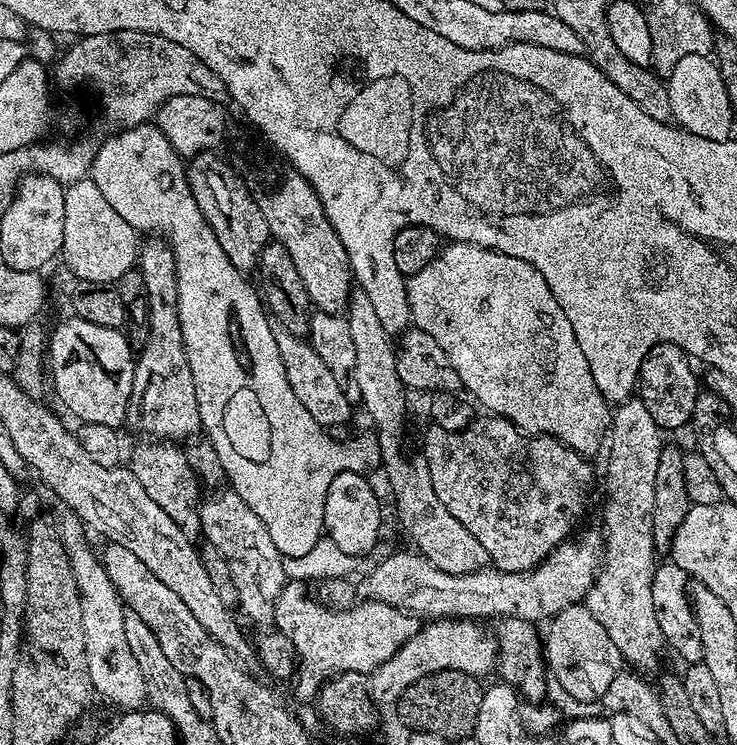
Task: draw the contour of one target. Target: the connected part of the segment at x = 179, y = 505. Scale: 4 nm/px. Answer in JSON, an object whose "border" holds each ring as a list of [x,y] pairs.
{"border":[[[155,438],[141,439],[141,444],[132,452],[130,467],[134,478],[142,482],[146,494],[170,514],[170,519],[178,522],[178,530],[193,538],[201,535],[200,506],[202,503],[202,485],[196,478],[196,472],[187,462],[184,448],[179,443]]]}

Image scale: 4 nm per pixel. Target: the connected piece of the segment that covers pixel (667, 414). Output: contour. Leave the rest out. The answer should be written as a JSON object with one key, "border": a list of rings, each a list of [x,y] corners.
{"border":[[[656,344],[648,351],[646,358],[640,364],[638,377],[638,398],[650,410],[650,418],[658,422],[662,430],[680,428],[691,421],[694,414],[694,402],[702,391],[698,372],[694,369],[693,361],[687,351],[678,344]]]}

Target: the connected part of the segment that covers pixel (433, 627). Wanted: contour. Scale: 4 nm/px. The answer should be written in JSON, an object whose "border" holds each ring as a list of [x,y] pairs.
{"border":[[[436,618],[425,623],[402,645],[386,662],[382,662],[370,676],[370,695],[378,706],[395,705],[410,685],[418,682],[418,678],[426,678],[438,670],[462,670],[477,678],[484,678],[488,671],[495,669],[498,664],[498,649],[495,635],[483,628],[483,623],[472,618]]]}

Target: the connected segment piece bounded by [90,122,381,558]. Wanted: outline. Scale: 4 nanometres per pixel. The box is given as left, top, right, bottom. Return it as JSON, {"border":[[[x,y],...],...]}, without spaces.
{"border":[[[145,122],[137,125],[136,128],[123,129],[119,134],[112,134],[112,137],[104,145],[101,143],[97,147],[96,157],[92,159],[90,177],[97,184],[98,189],[102,190],[106,201],[110,202],[114,210],[118,210],[118,214],[122,214],[122,218],[126,218],[126,222],[130,222],[130,226],[135,228],[137,233],[151,234],[153,237],[164,240],[172,247],[176,263],[176,281],[178,282],[178,322],[182,326],[182,342],[186,350],[186,358],[190,362],[190,374],[194,374],[194,390],[198,398],[200,423],[203,431],[205,433],[208,431],[207,443],[212,444],[214,450],[218,450],[218,458],[222,458],[222,470],[231,491],[237,492],[242,498],[242,502],[246,502],[246,506],[250,506],[250,510],[254,510],[254,514],[258,514],[258,518],[262,518],[262,522],[266,522],[266,530],[270,530],[270,538],[274,542],[274,546],[278,546],[281,556],[302,558],[302,554],[307,554],[313,548],[314,542],[318,542],[325,535],[324,511],[326,510],[326,490],[330,490],[330,482],[334,482],[334,478],[338,478],[338,474],[343,472],[364,472],[365,470],[379,469],[381,466],[376,463],[376,452],[372,452],[372,460],[368,460],[368,448],[376,448],[379,438],[360,440],[360,444],[342,446],[340,438],[332,437],[328,433],[331,431],[326,430],[325,425],[319,424],[310,414],[310,410],[306,410],[306,406],[302,402],[298,402],[298,398],[294,398],[294,390],[290,390],[290,382],[286,378],[286,366],[282,366],[282,354],[278,354],[274,324],[265,309],[259,291],[254,287],[253,281],[251,284],[248,281],[249,277],[245,273],[239,272],[234,266],[234,262],[230,262],[230,258],[226,258],[226,250],[222,250],[218,238],[214,238],[214,230],[210,230],[210,222],[206,222],[198,202],[194,202],[185,161],[180,153],[174,150],[174,146],[168,141],[166,134],[162,134],[162,130],[157,128],[155,123]]]}

